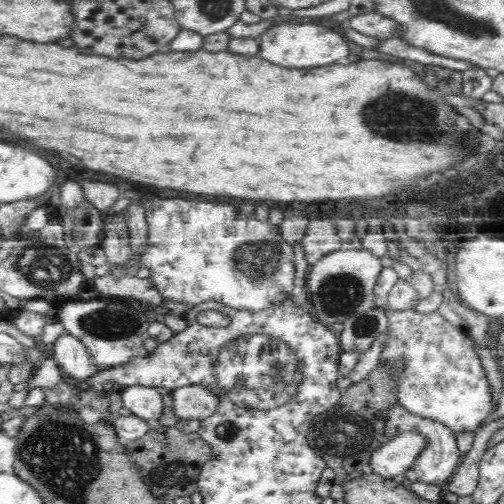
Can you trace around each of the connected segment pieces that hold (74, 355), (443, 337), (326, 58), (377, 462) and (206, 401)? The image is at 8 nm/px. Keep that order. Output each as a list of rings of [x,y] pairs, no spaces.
[[[65,332],[52,342],[55,345],[52,360],[61,369],[66,380],[88,383],[96,374],[107,370],[93,360],[85,344],[76,337]]]
[[[386,309],[390,323],[389,336],[381,358],[409,360],[398,402],[409,411],[440,420],[455,433],[476,434],[497,408],[499,395],[492,389],[488,373],[474,351],[473,342],[440,315],[438,311],[418,313],[415,310]]]
[[[283,22],[270,27],[259,38],[261,57],[276,64],[292,68],[322,67],[334,64],[350,54],[348,37],[338,30],[326,28],[320,23],[312,22]]]
[[[400,434],[392,442],[385,441],[384,446],[372,454],[369,472],[385,479],[405,474],[421,446],[422,441],[416,434]]]
[[[202,384],[183,386],[173,390],[172,407],[182,419],[198,418],[201,421],[220,410],[220,395]]]

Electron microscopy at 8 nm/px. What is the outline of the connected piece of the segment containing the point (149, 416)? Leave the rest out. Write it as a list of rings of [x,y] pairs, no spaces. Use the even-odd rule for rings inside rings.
[[[136,385],[124,387],[120,390],[123,406],[130,410],[131,414],[153,424],[160,420],[160,416],[167,406],[162,400],[162,394],[158,392],[156,387]]]

